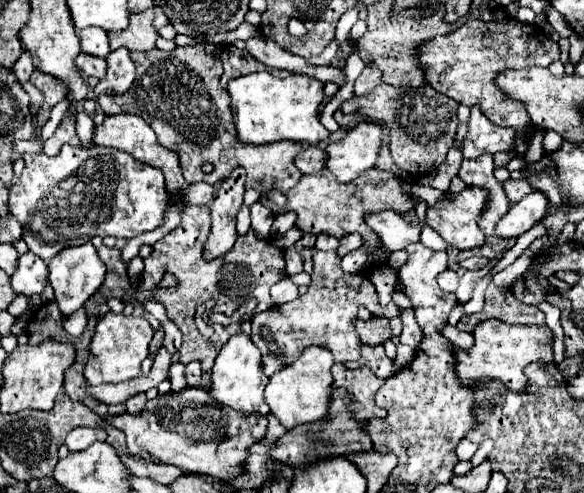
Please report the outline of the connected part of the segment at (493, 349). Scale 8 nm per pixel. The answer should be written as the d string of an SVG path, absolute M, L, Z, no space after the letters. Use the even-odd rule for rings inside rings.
M487 319L475 329L475 345L465 353L457 347L457 375L463 381L481 381L481 379L497 379L505 383L511 391L527 391L529 381L525 375L525 367L529 363L553 365L553 331L547 325L529 327L529 325L511 325L499 319Z

